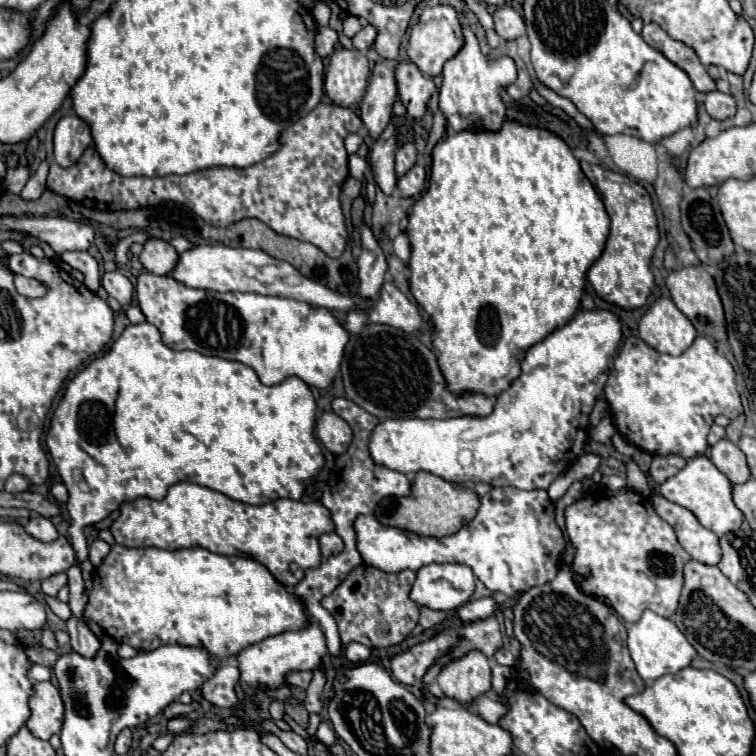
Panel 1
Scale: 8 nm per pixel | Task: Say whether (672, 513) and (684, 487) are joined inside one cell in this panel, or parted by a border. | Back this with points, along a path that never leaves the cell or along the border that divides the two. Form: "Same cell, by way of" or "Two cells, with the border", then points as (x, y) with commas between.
Two cells, with the border (657, 491), (664, 498), (670, 500), (670, 502), (675, 502), (686, 508), (686, 510), (690, 510), (704, 528), (711, 530), (719, 537)

